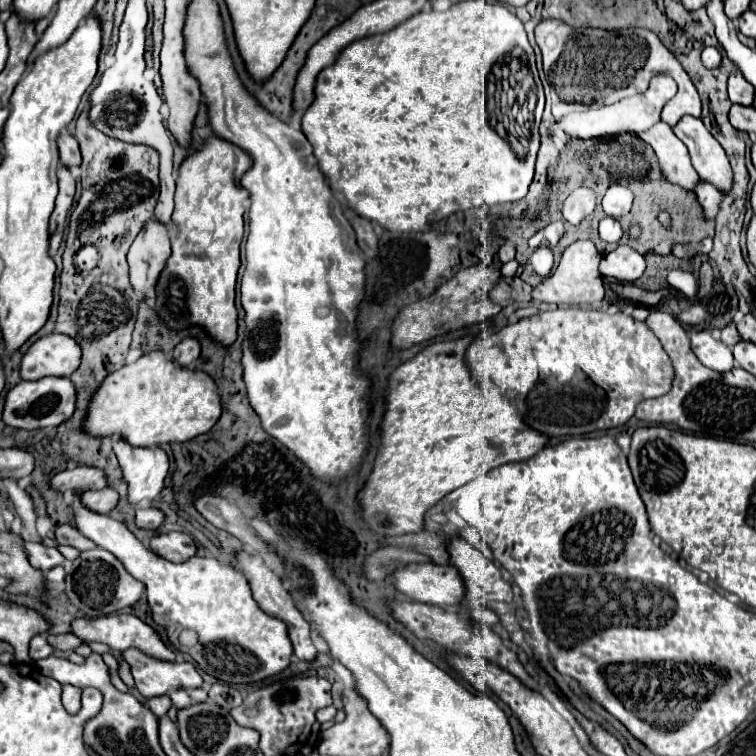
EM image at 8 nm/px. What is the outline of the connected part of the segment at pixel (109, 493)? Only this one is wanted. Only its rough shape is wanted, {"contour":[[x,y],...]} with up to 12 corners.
{"contour":[[110,487],[80,493],[80,503],[96,513],[116,507],[118,495]]}

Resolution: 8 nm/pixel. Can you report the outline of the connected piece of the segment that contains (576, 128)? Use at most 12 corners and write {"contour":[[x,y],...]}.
{"contour":[[656,75],[644,95],[562,117],[572,137],[642,133],[678,91]]}

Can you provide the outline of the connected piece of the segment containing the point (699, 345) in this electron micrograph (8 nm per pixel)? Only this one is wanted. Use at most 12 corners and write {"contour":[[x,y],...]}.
{"contour":[[694,331],[692,351],[708,369],[734,367],[730,347],[710,331]]}

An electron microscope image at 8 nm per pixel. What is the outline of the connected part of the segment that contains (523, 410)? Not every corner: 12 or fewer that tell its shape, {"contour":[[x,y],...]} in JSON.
{"contour":[[578,307],[464,357],[546,437],[624,425],[674,373],[646,323]]}

